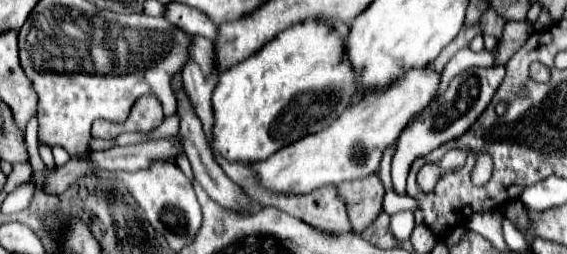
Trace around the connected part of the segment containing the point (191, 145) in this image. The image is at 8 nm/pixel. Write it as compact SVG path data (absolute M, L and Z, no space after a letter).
M176 73L176 75L172 77L172 89L174 89L174 93L176 93L178 117L180 117L180 133L178 133L178 139L180 139L184 151L186 151L190 163L192 163L194 177L200 181L200 185L204 187L204 191L208 193L210 199L218 201L218 205L222 205L222 207L228 207L228 209L232 209L232 211L238 211L238 209L244 205L242 191L240 191L240 187L224 173L224 169L216 163L216 159L212 157L212 151L210 151L208 145L206 145L206 137L204 137L204 131L202 131L202 123L200 123L200 119L198 119L198 115L196 115L192 103L188 101L188 95L186 95L184 87L182 87L182 75L180 75L180 73Z

